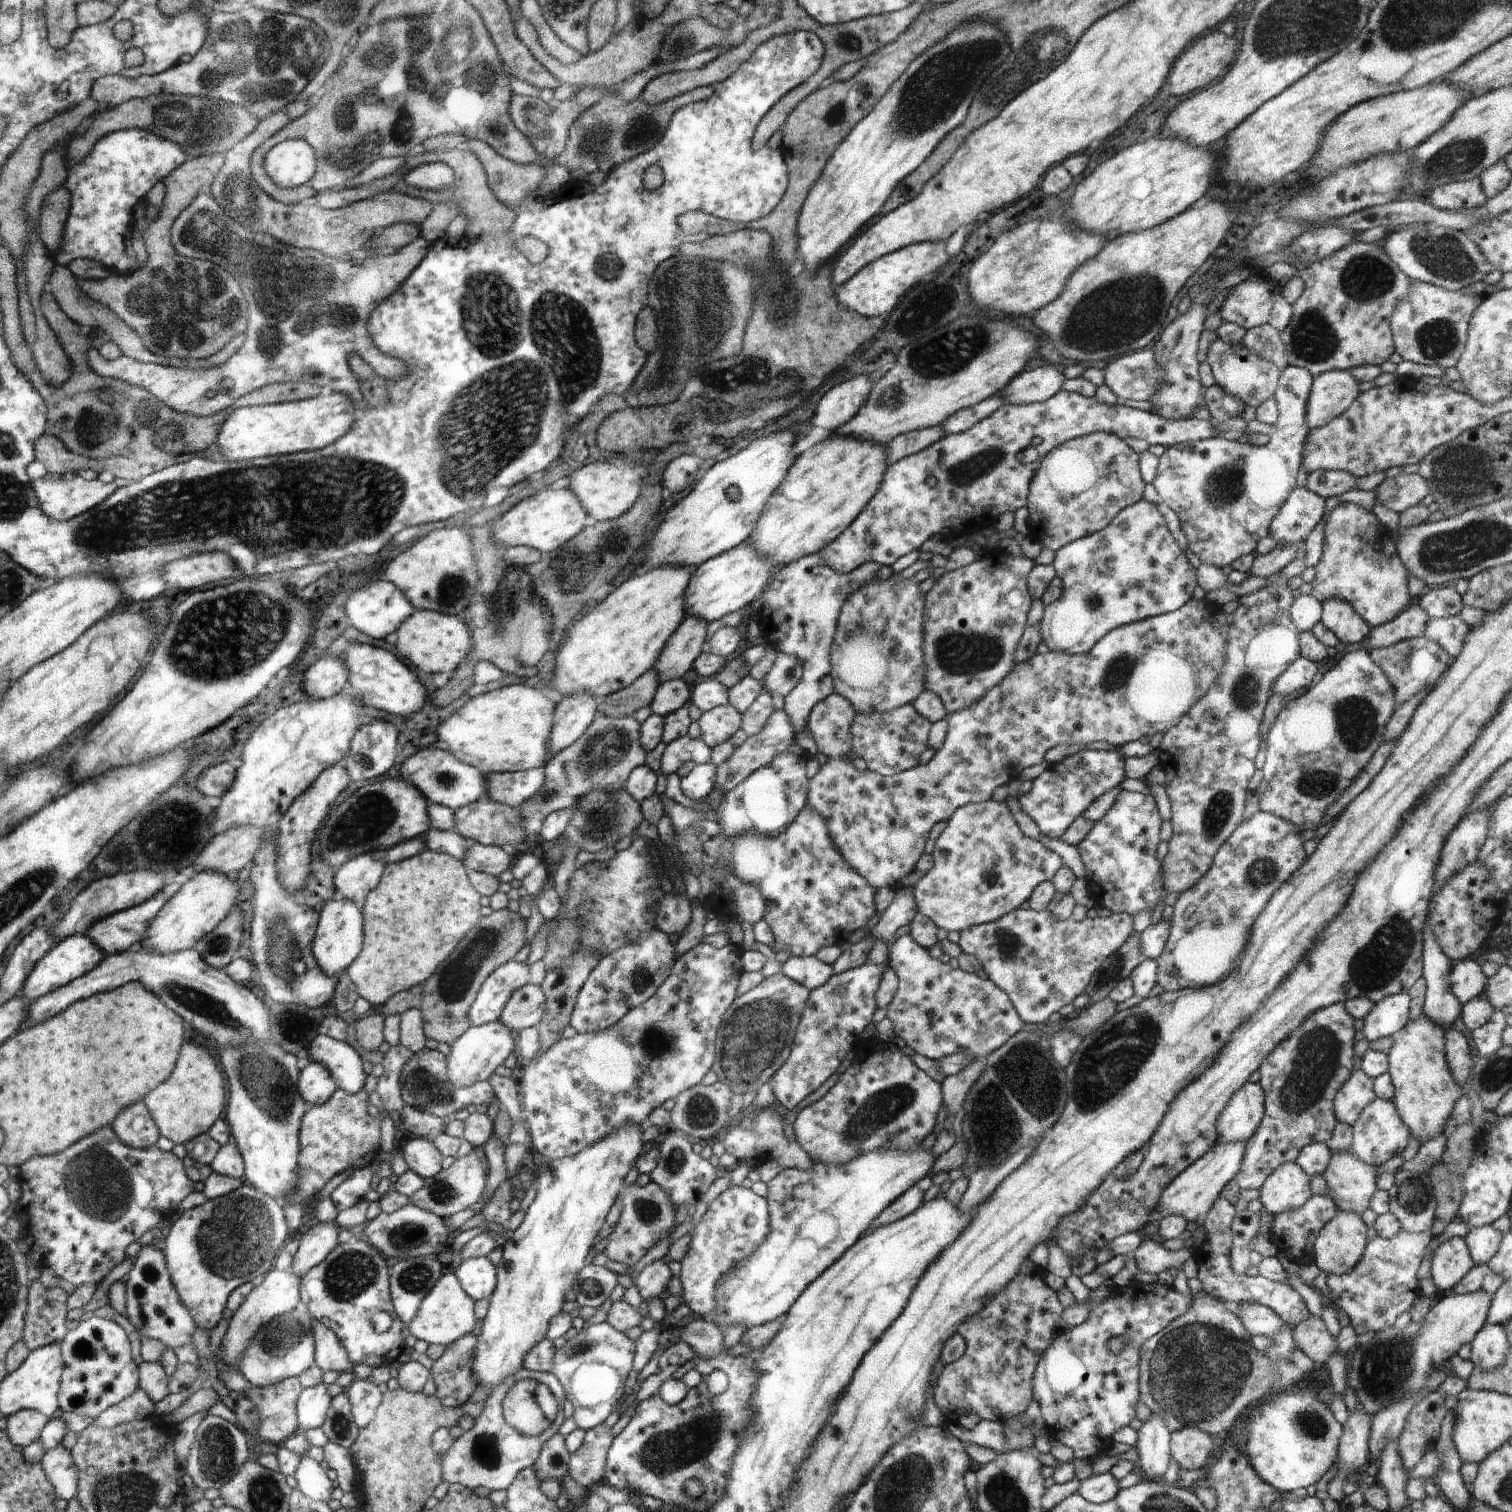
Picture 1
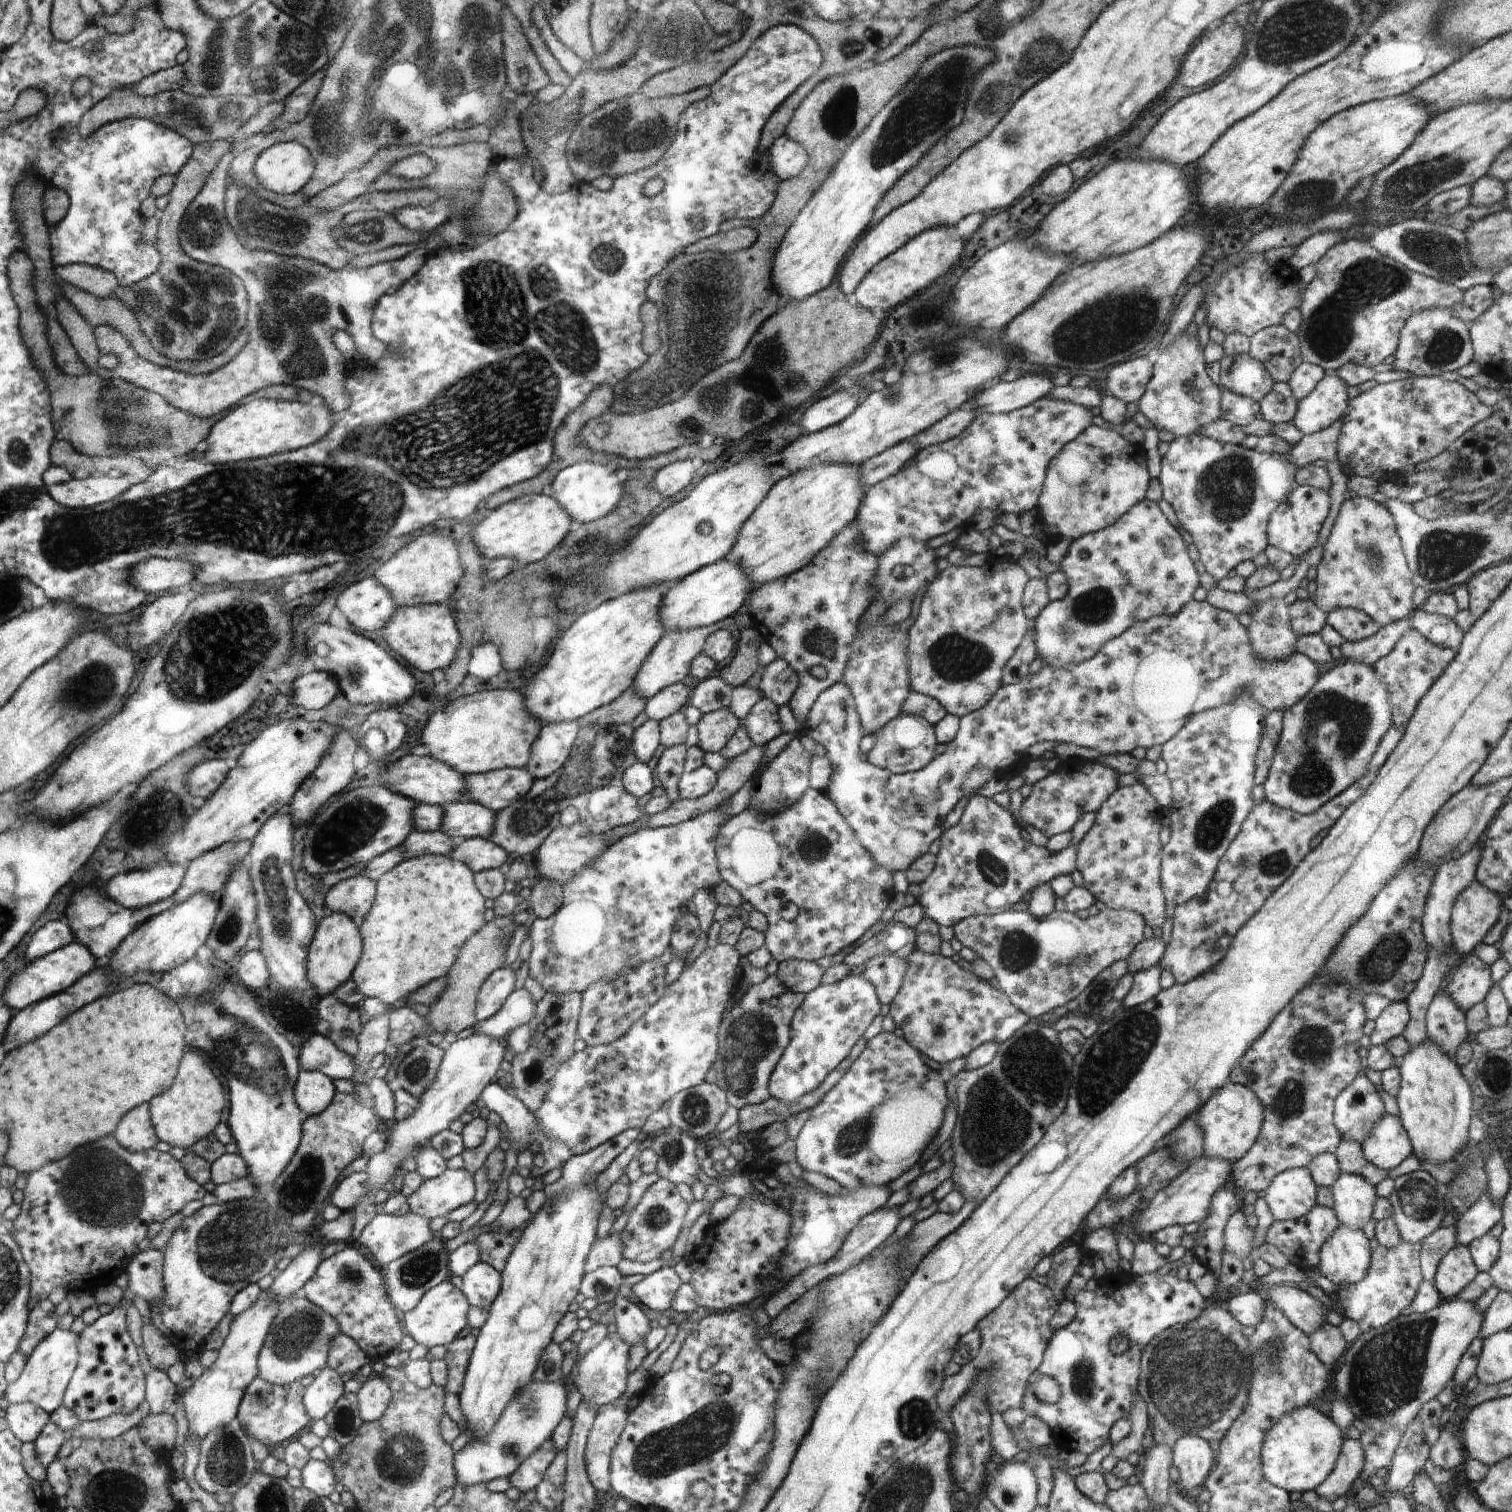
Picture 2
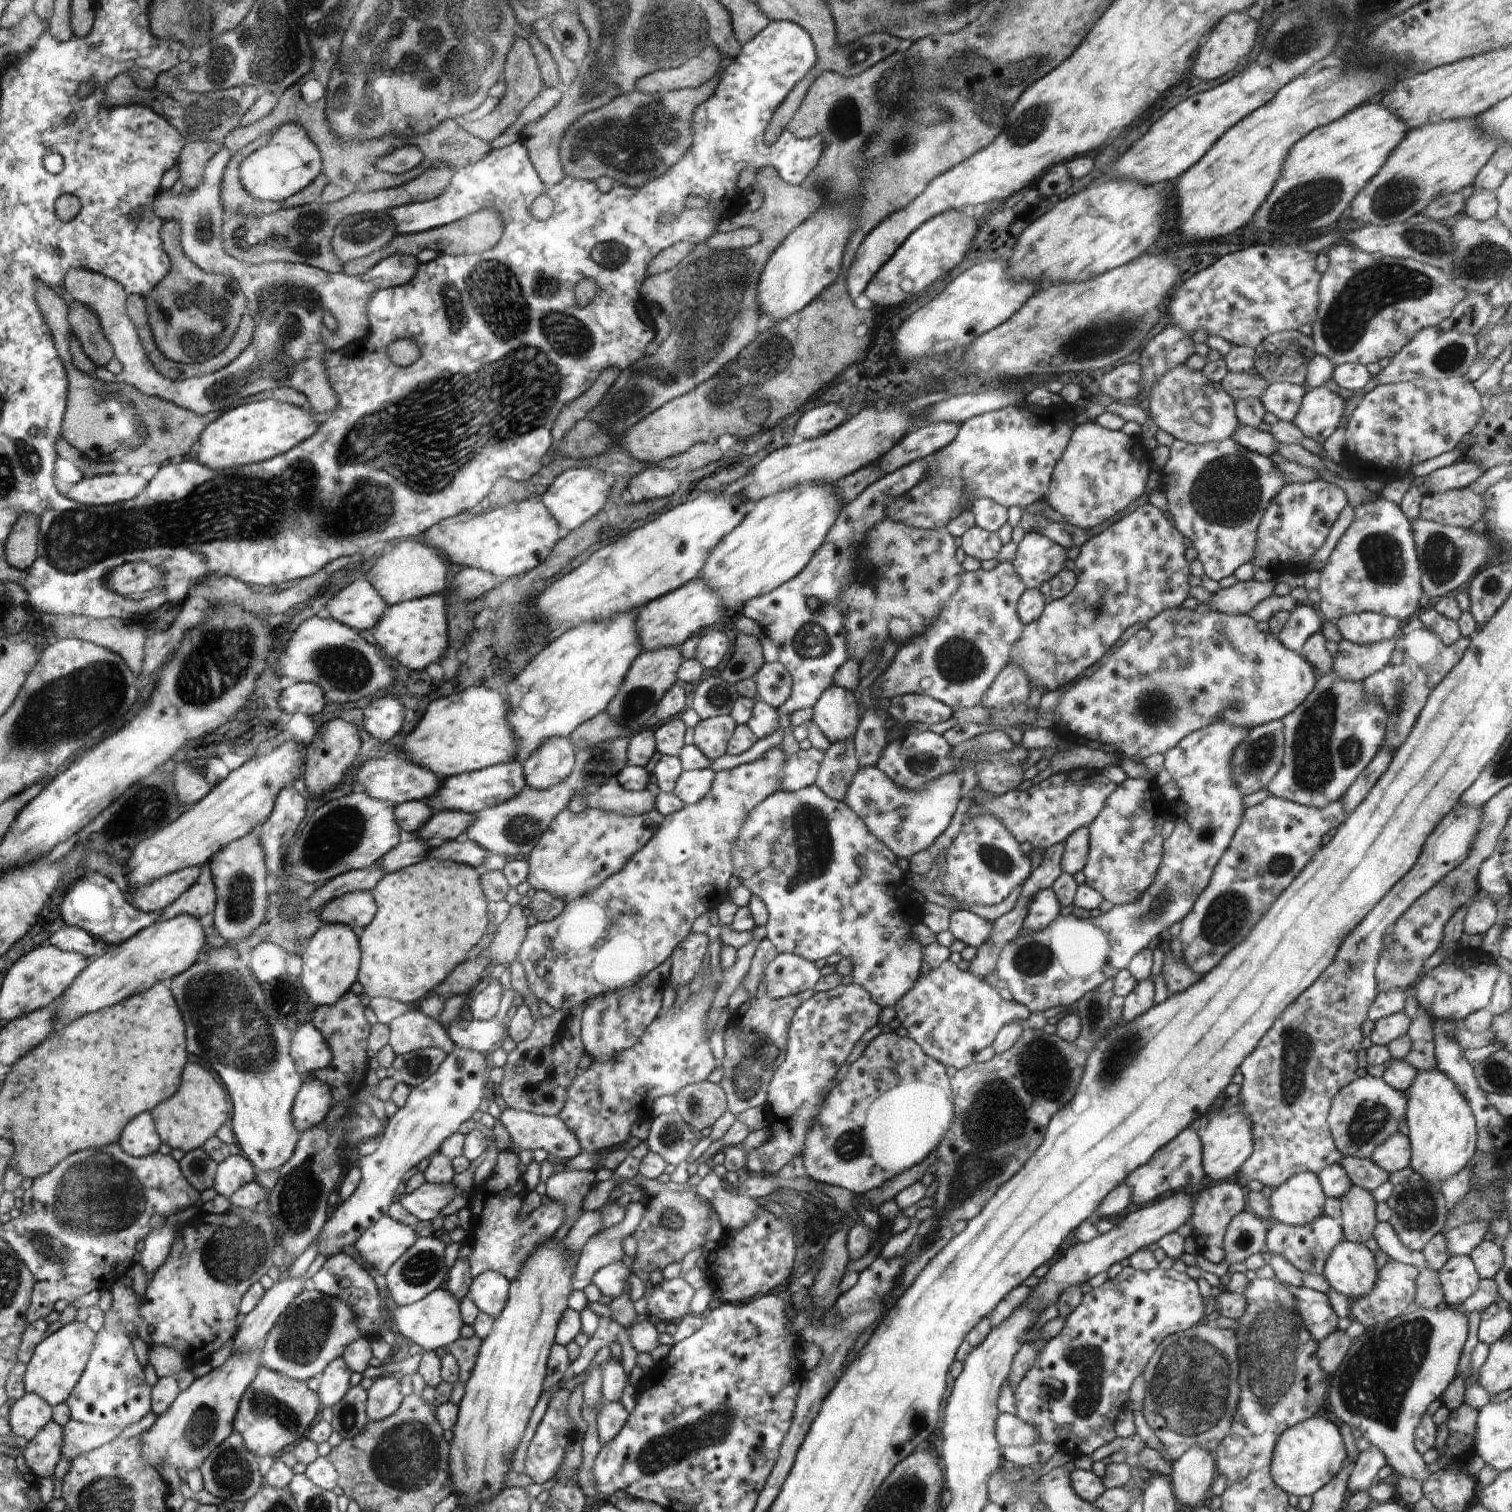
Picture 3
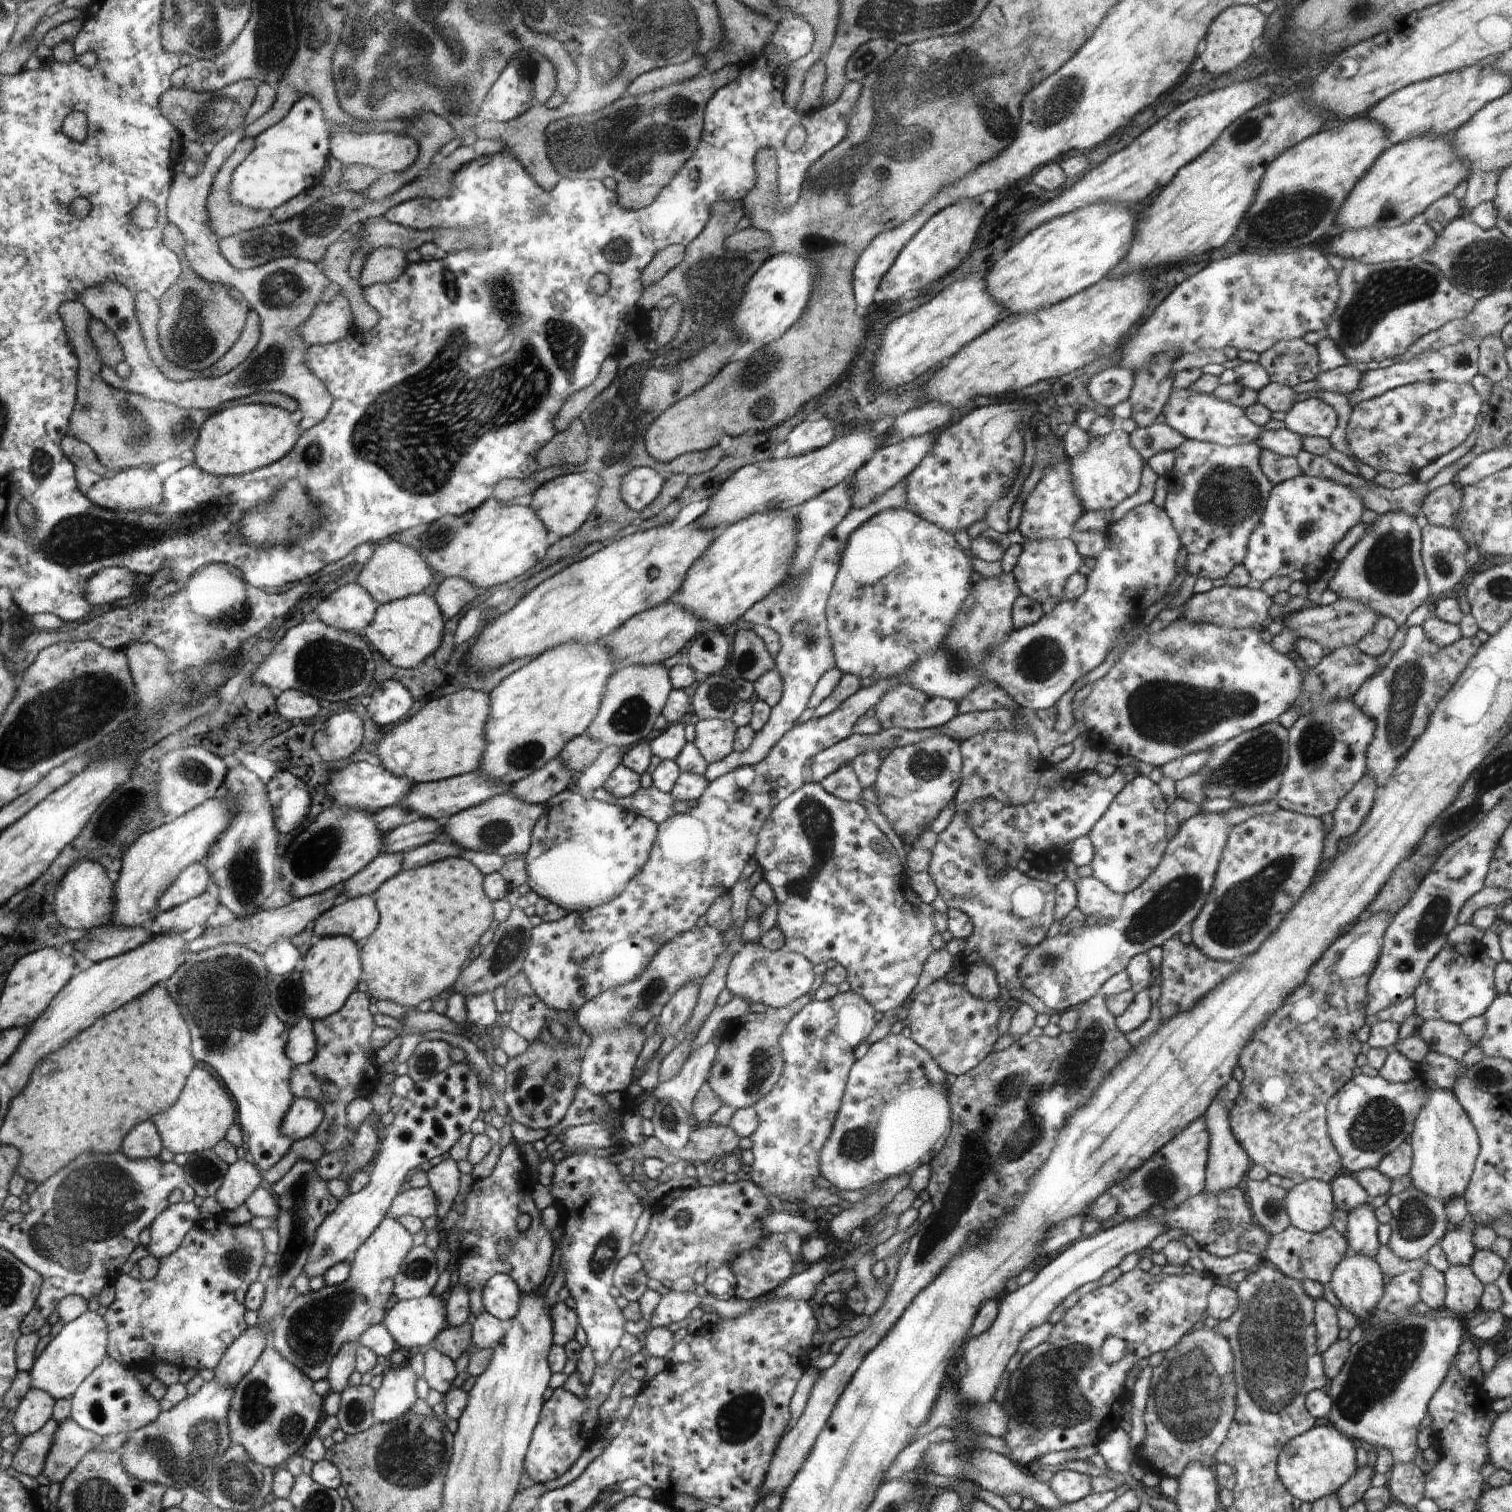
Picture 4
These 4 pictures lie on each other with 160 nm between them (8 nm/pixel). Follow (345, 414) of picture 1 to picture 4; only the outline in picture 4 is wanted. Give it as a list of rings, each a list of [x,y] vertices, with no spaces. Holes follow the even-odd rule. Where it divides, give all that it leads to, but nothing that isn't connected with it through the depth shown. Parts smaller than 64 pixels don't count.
[[[240,401],[227,405],[215,411],[201,428],[201,436],[194,447],[195,465],[214,476],[238,476],[242,473],[252,473],[262,467],[280,461],[286,454],[292,452],[300,440],[300,426],[292,420],[290,411],[274,405],[248,403]]]

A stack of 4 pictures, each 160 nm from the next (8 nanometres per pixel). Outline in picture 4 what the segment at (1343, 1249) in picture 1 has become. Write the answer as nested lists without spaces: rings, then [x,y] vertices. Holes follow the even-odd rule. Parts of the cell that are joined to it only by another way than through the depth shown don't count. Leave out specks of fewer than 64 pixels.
[[[1350,1246],[1345,1257],[1332,1272],[1328,1286],[1332,1288],[1341,1305],[1352,1312],[1360,1322],[1373,1318],[1374,1310],[1385,1291],[1384,1276],[1376,1260],[1357,1253]]]

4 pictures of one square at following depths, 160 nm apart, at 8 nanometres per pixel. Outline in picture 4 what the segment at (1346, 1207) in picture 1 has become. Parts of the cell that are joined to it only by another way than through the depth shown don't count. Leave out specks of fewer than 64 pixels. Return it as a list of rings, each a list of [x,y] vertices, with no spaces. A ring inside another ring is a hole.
[[[1370,1203],[1356,1207],[1347,1213],[1347,1243],[1357,1253],[1376,1260],[1375,1256],[1381,1246],[1377,1235],[1378,1225]]]

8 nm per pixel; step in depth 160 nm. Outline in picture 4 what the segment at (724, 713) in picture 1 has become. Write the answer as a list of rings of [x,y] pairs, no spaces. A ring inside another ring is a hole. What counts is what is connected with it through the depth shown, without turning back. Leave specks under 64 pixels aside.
[[[700,719],[695,724],[693,743],[701,751],[706,762],[715,763],[734,751],[737,726],[731,720]]]

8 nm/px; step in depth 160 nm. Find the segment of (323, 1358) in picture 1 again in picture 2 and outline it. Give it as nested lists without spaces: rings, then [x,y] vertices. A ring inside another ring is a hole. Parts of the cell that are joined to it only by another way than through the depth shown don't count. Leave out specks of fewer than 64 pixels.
[[[340,1333],[334,1338],[328,1367],[337,1370],[341,1375],[344,1372],[356,1374],[368,1362],[370,1362],[368,1355],[348,1335]]]

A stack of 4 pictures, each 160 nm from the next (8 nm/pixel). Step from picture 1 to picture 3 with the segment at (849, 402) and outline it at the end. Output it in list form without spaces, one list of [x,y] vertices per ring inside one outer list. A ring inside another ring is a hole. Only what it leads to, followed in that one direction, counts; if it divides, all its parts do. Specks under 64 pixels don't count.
[[[836,403],[816,406],[808,410],[798,419],[795,434],[805,439],[817,439],[831,430],[837,429],[852,412],[847,412],[843,406]]]

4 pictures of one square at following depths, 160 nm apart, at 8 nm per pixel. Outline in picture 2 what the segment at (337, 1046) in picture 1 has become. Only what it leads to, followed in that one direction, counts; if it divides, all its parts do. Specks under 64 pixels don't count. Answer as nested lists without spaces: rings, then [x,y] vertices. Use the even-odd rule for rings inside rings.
[[[319,1033],[306,1038],[300,1046],[301,1064],[306,1071],[320,1071],[333,1080],[346,1078],[353,1080],[354,1057],[340,1051],[326,1036]]]

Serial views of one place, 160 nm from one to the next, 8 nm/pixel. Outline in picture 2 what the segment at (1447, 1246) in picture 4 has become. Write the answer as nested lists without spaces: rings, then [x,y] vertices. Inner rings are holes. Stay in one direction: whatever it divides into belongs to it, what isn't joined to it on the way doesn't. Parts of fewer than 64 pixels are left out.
[[[1486,1192],[1480,1197],[1455,1224],[1458,1245],[1468,1246],[1474,1239],[1484,1236],[1498,1221],[1502,1211]]]

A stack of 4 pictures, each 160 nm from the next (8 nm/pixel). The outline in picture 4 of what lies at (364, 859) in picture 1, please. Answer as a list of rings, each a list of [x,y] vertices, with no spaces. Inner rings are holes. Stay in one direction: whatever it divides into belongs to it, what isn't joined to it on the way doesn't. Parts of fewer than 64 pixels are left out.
[[[368,895],[345,898],[322,913],[311,926],[322,937],[346,935],[358,942],[366,940],[378,926],[377,903]]]

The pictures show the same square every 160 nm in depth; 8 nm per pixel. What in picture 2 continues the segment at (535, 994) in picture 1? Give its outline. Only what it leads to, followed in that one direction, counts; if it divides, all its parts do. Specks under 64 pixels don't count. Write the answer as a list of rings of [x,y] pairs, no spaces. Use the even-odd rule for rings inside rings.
[[[524,988],[514,990],[500,1010],[488,1019],[477,1021],[470,1032],[502,1040],[512,1030],[527,1025],[533,1018],[536,1006],[530,992]]]

